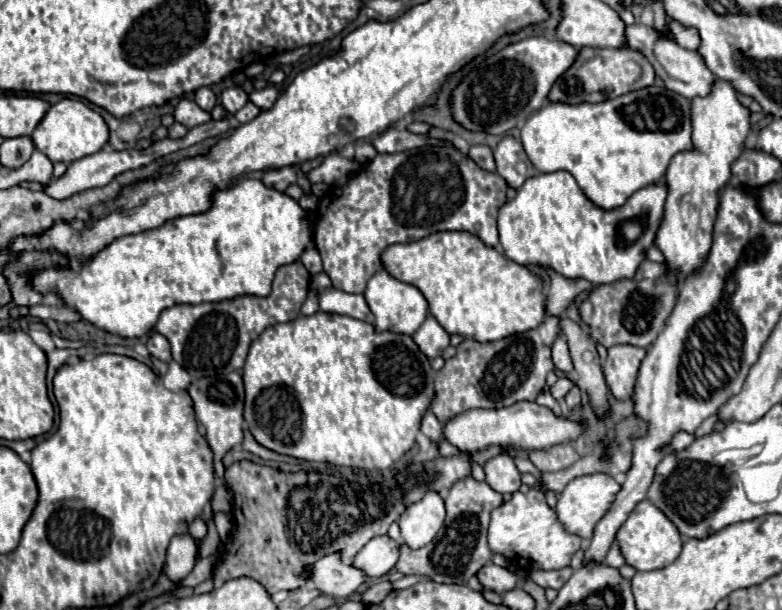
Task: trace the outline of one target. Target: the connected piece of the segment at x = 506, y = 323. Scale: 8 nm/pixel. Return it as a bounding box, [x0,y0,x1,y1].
[382,232,546,342]

